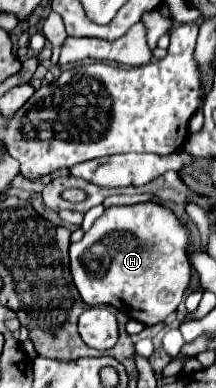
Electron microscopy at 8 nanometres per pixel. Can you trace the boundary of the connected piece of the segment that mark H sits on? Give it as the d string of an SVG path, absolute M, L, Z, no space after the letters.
M137 203L129 207L111 207L93 223L81 241L69 247L69 269L81 299L89 307L113 305L127 317L143 325L157 325L171 315L181 303L181 295L191 283L193 267L187 259L191 233L181 221L161 203Z

